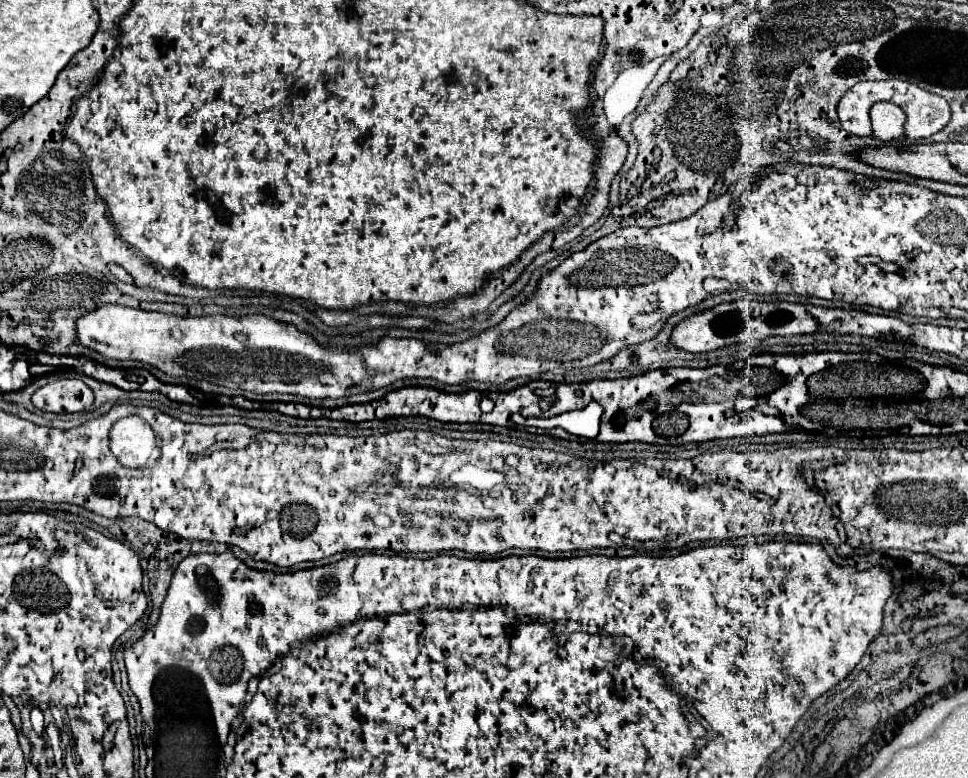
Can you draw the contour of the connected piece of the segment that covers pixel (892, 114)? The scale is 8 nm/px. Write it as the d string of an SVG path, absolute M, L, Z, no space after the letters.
M879 101L871 107L871 121L873 121L873 135L881 141L893 141L903 137L903 121L905 115L901 107L889 101Z

